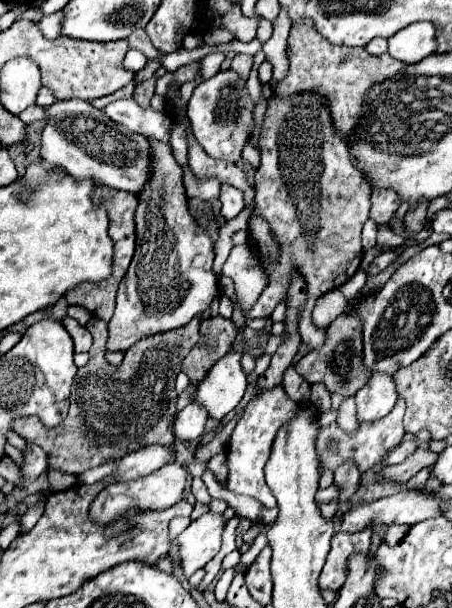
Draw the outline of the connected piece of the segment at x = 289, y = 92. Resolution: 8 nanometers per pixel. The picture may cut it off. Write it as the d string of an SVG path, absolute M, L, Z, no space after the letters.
M294 23L290 29L288 45L288 73L286 77L274 87L276 97L292 97L296 93L314 93L320 99L326 101L330 109L332 123L336 127L336 133L350 141L350 135L354 135L354 127L358 127L358 119L362 119L362 103L366 101L366 91L374 83L380 83L382 79L390 79L390 75L396 75L398 71L404 71L408 65L390 57L388 53L382 53L378 57L366 53L366 49L352 49L342 45L332 45L310 27L310 23Z

